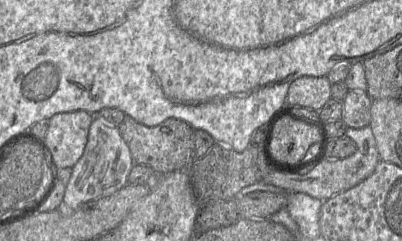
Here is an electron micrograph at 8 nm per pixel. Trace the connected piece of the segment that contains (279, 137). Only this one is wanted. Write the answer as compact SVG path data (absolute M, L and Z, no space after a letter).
M284 117L274 127L270 151L281 166L294 167L306 158L309 148L319 138L318 128Z

